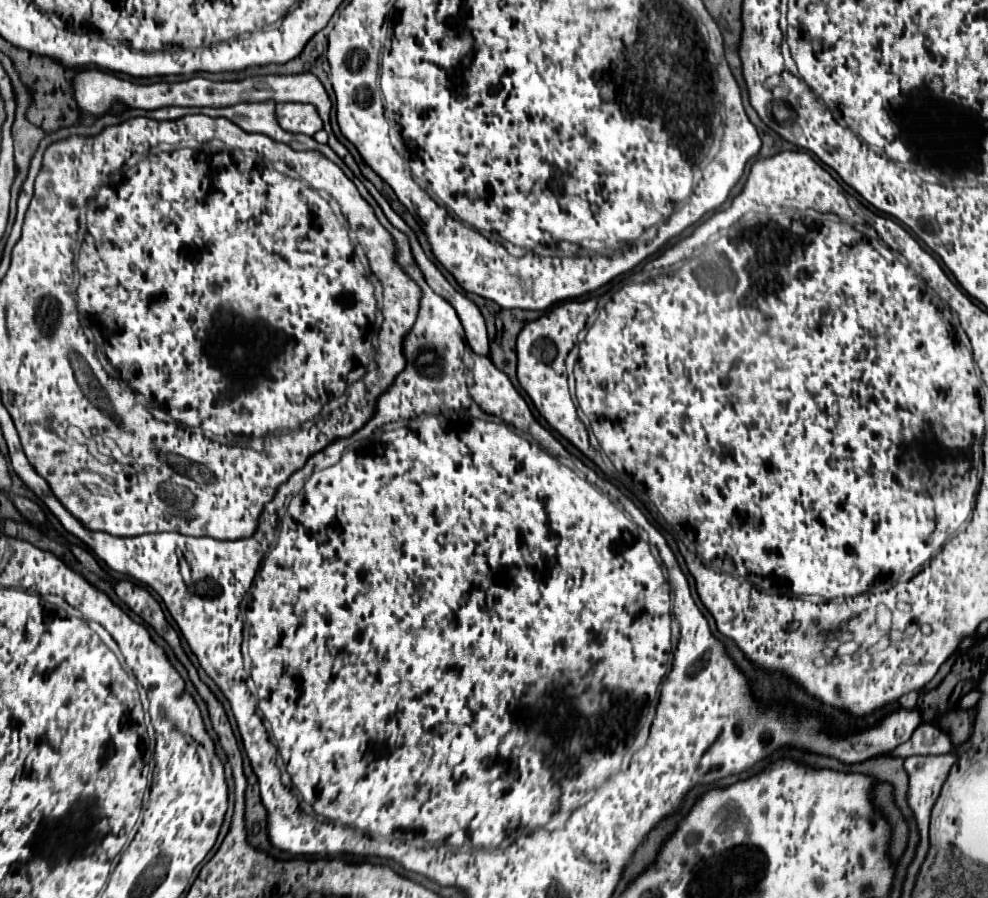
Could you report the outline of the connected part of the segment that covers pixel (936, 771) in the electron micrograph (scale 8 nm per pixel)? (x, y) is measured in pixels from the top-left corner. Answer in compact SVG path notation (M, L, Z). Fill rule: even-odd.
M914 755L904 759L904 769L908 773L908 793L906 801L912 809L918 825L920 843L928 843L928 823L932 805L940 793L940 787L954 765L956 757L948 755Z

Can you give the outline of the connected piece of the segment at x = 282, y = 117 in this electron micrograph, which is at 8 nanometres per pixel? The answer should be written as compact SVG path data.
M276 103L276 121L284 131L314 135L322 129L322 119L314 105L306 103Z

